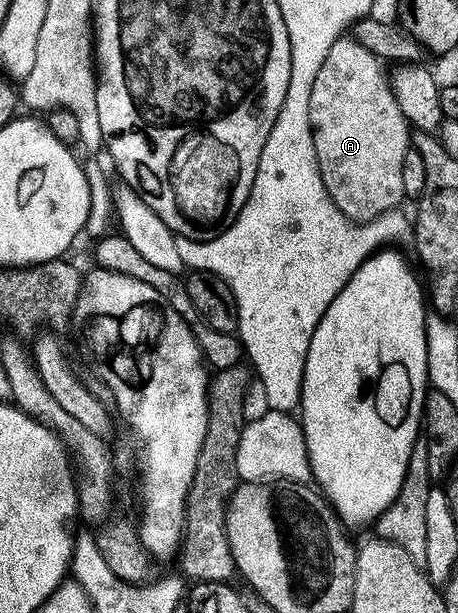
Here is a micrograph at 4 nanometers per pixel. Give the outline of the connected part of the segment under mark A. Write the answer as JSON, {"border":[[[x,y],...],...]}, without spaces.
{"border":[[[342,36],[331,44],[327,60],[311,84],[310,128],[313,129],[317,167],[331,200],[353,222],[369,222],[383,212],[396,210],[405,198],[403,192],[403,156],[411,149],[411,127],[403,116],[389,86],[382,59],[377,58],[352,36]]]}

